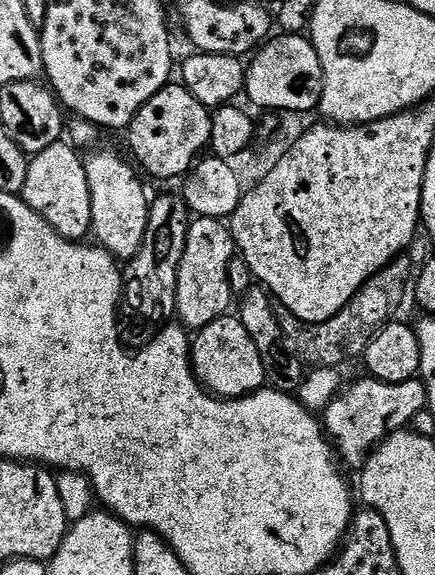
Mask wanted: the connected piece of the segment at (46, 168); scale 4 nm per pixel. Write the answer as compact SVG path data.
M60 141L30 156L21 196L38 215L49 221L54 231L72 241L86 240L91 229L89 185L85 181L84 160L78 154L70 142Z

